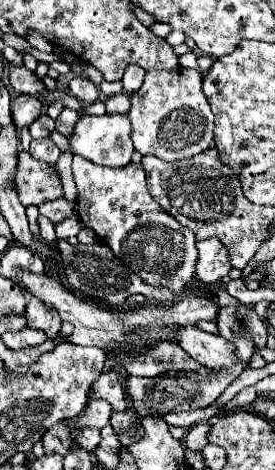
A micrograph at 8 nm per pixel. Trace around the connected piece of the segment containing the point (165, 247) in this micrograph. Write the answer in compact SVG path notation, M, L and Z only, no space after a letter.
M75 155L73 179L79 191L77 213L83 225L91 227L97 237L111 247L113 255L125 261L147 285L169 287L181 295L195 277L195 235L163 211L149 195L143 167L129 163L127 167L111 169Z

